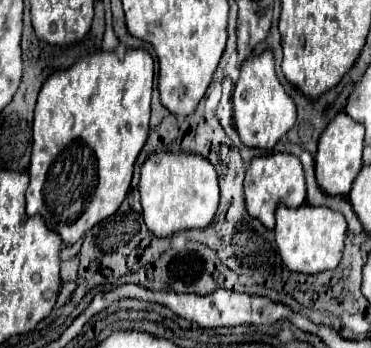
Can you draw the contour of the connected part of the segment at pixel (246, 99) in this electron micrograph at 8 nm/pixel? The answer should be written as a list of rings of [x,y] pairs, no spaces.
[[[270,50],[248,58],[240,68],[240,78],[232,94],[232,122],[240,140],[250,148],[270,150],[296,122],[294,100],[284,92],[274,72],[274,56]]]

